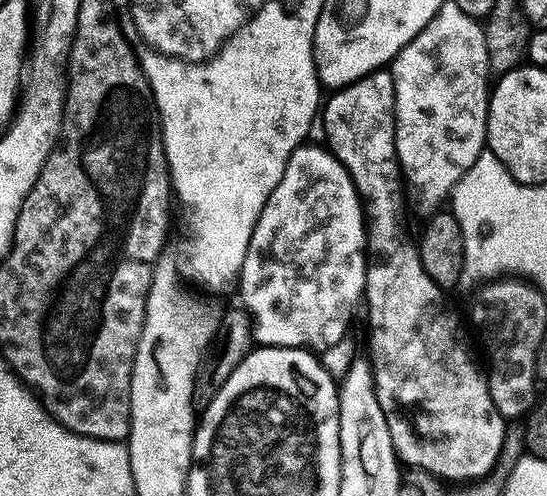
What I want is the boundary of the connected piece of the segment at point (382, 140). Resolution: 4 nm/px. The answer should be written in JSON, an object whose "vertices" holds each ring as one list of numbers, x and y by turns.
{"vertices":[[386,68,376,69,374,73,365,75,357,79,352,85,347,85,343,89,336,89,330,94,331,98,326,98,325,104,321,109,321,125,323,121,323,133,327,136,325,140,326,148,337,160,347,169,347,174,351,176,351,181,355,184,355,189,359,192,359,200,363,202,363,212,367,222,367,288,365,290,365,309,367,305,367,349,371,363,371,374,375,380,375,390,377,391,377,403,381,403,381,411,385,411,385,423,389,423,389,435,393,439,395,455,404,466,416,465,429,472,435,478,450,479,478,479,483,478,492,472,495,463,500,461,501,452,504,450,504,438,508,434,508,422,497,411,493,403,493,395,489,395,487,386,487,374,484,366,475,362,475,353,471,350,471,345,467,342,467,333,463,330,463,325,459,322,459,317,443,302,445,297,444,290,440,289,433,279,421,267,419,258,419,246,407,234,407,201,403,198,405,193,405,174,399,164,399,158,395,155,395,88,390,72]]}

